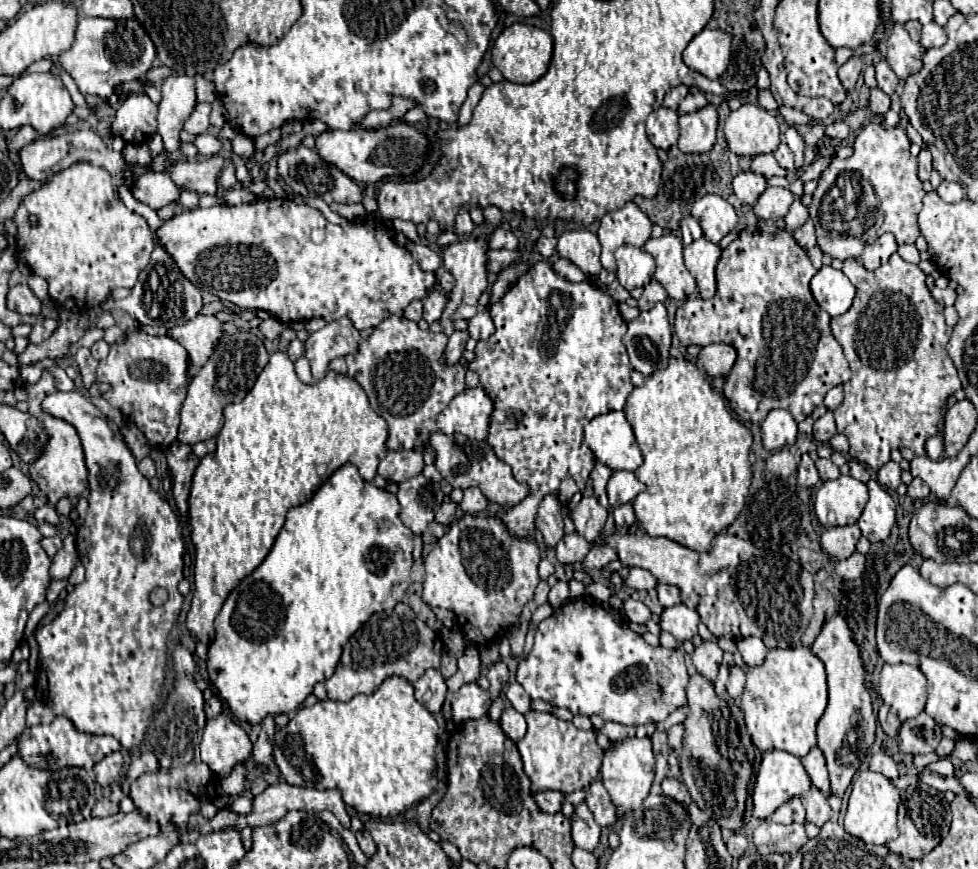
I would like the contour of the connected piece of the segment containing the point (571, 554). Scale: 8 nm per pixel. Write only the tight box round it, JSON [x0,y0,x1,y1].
[556,532,590,564]

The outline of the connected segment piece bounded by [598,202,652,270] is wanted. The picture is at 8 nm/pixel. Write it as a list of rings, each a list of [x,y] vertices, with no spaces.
[[[626,202],[626,206],[622,206],[620,210],[608,212],[600,220],[598,228],[598,238],[602,244],[602,256],[600,256],[602,266],[606,270],[616,270],[614,250],[622,244],[644,246],[646,240],[650,238],[650,230],[652,222],[634,202]]]

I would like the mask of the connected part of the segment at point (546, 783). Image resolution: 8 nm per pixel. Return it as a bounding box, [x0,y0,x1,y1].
[516,710,604,794]

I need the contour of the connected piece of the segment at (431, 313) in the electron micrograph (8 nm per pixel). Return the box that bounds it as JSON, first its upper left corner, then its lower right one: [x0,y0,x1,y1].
[424,290,446,324]

